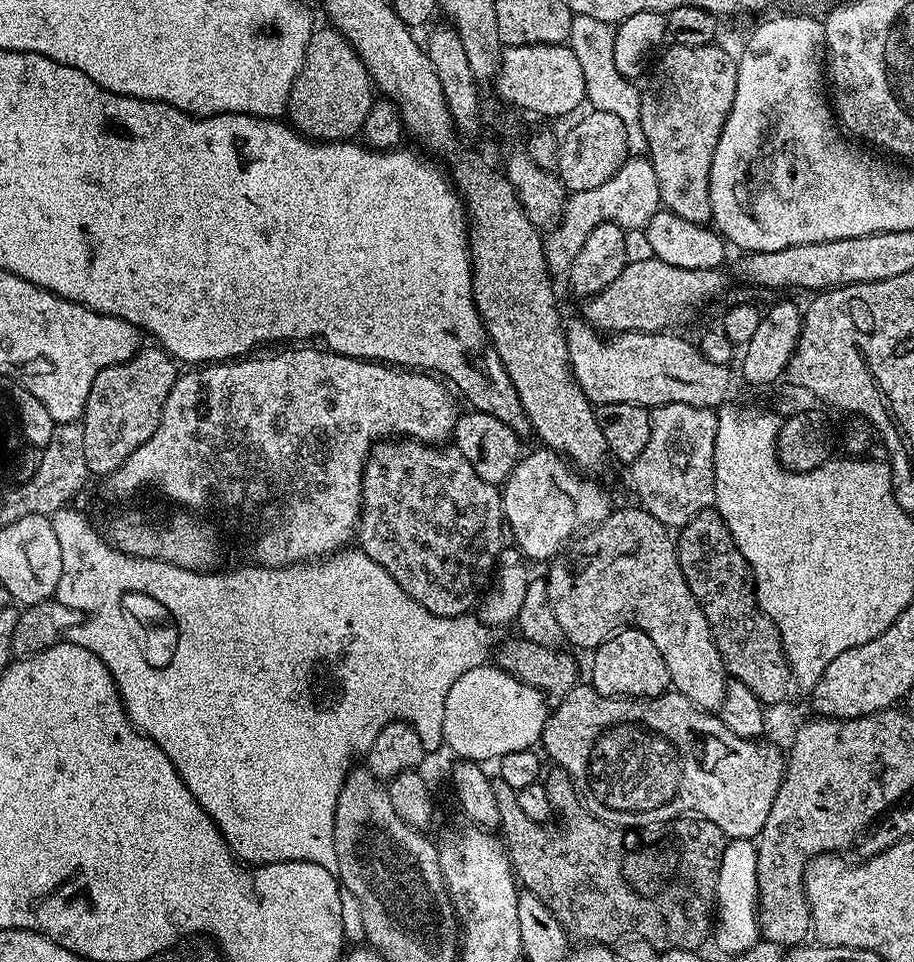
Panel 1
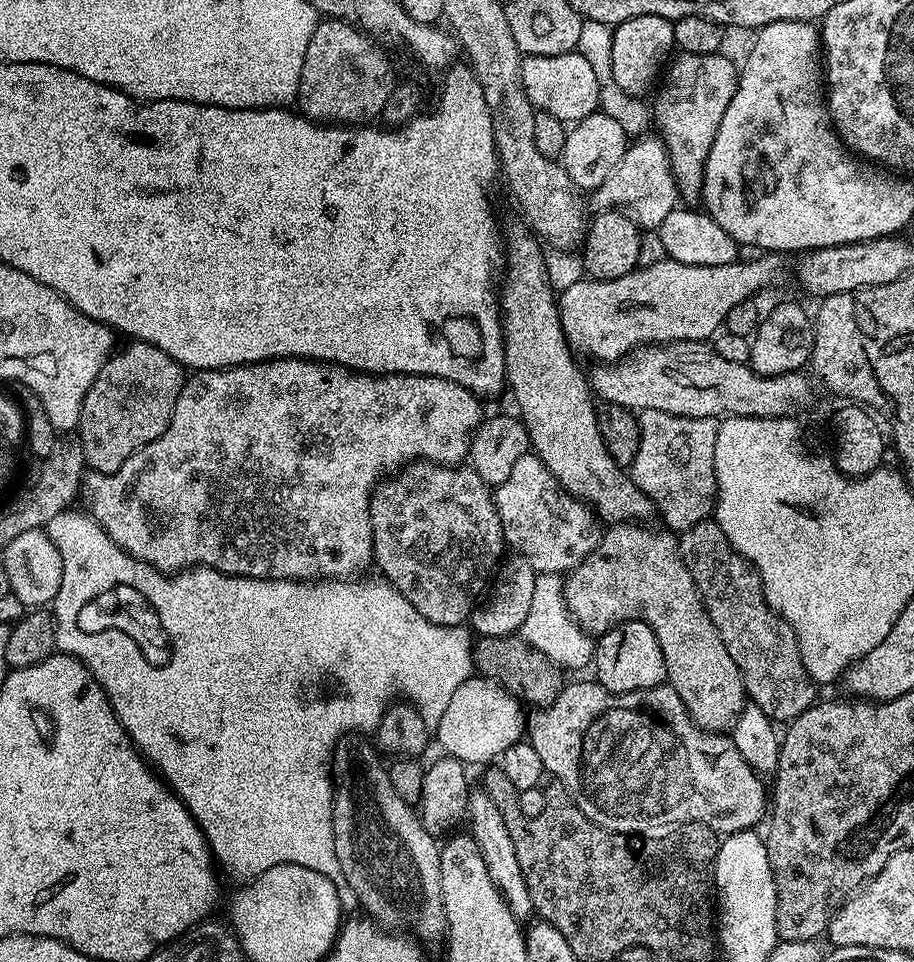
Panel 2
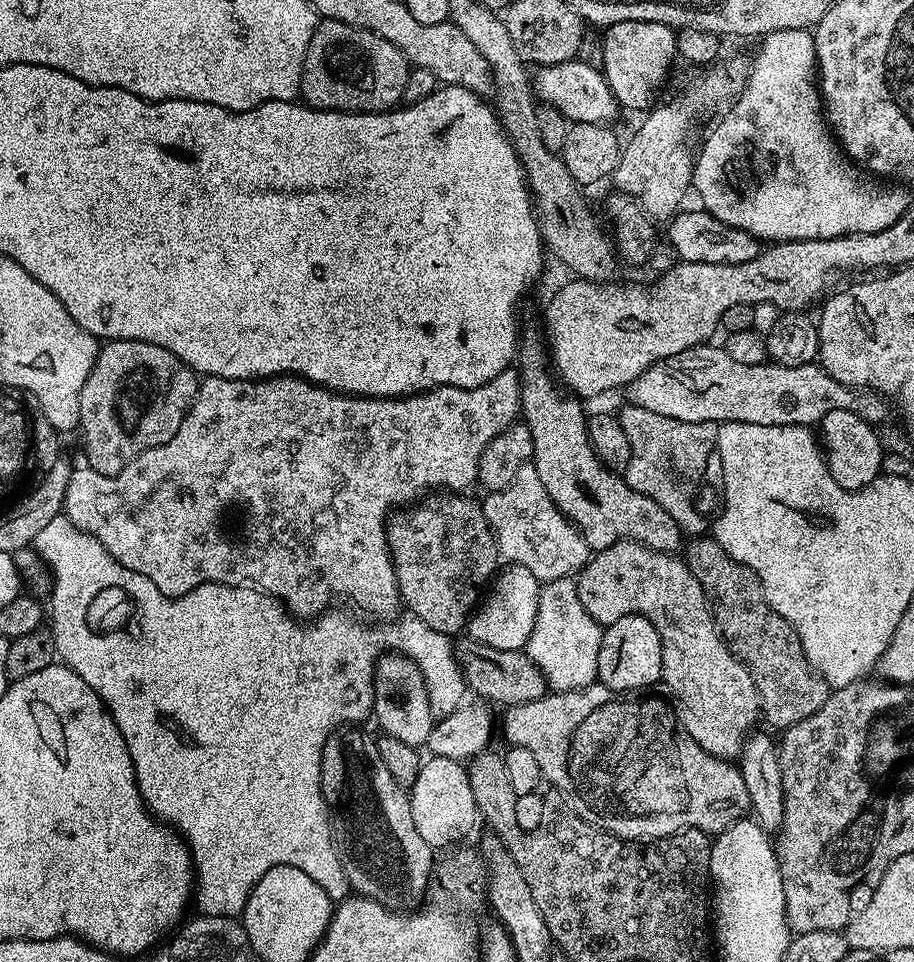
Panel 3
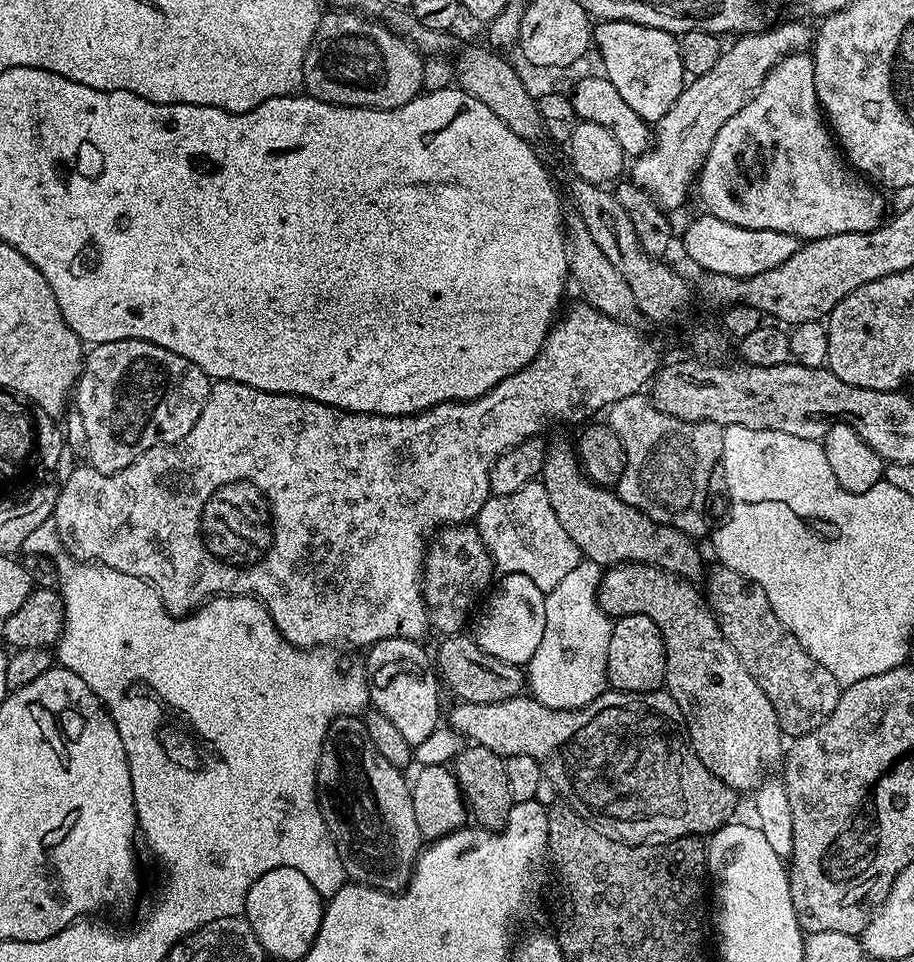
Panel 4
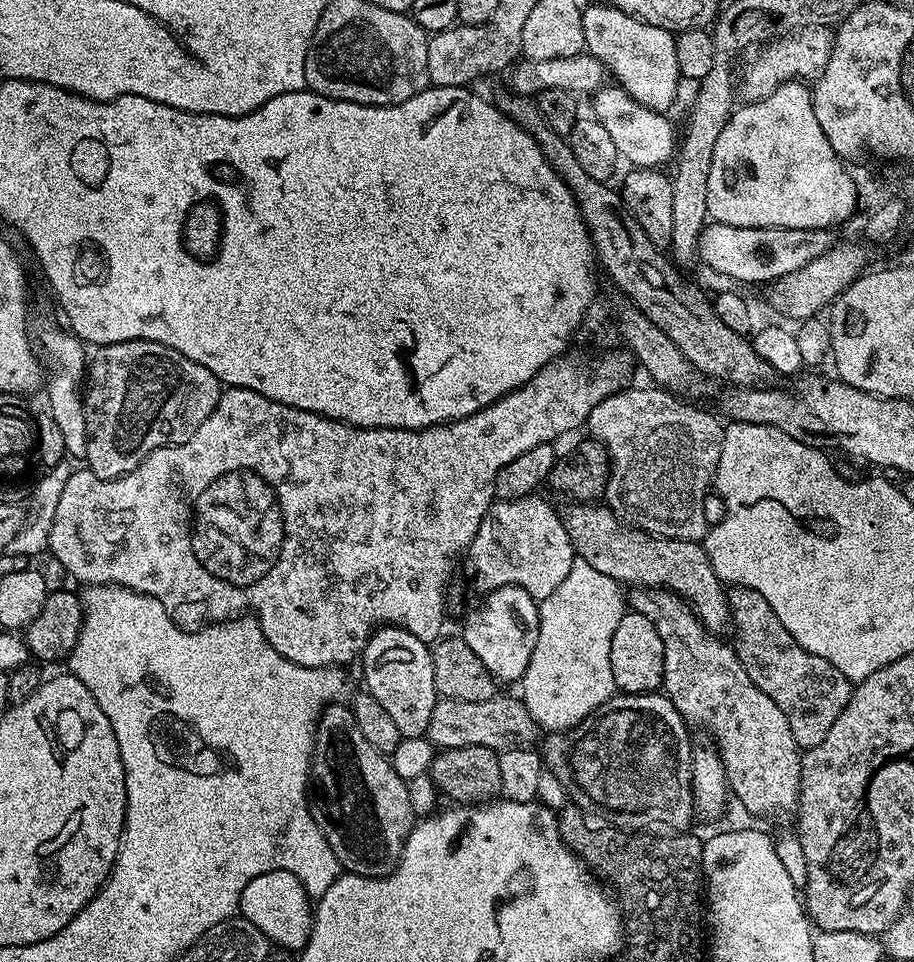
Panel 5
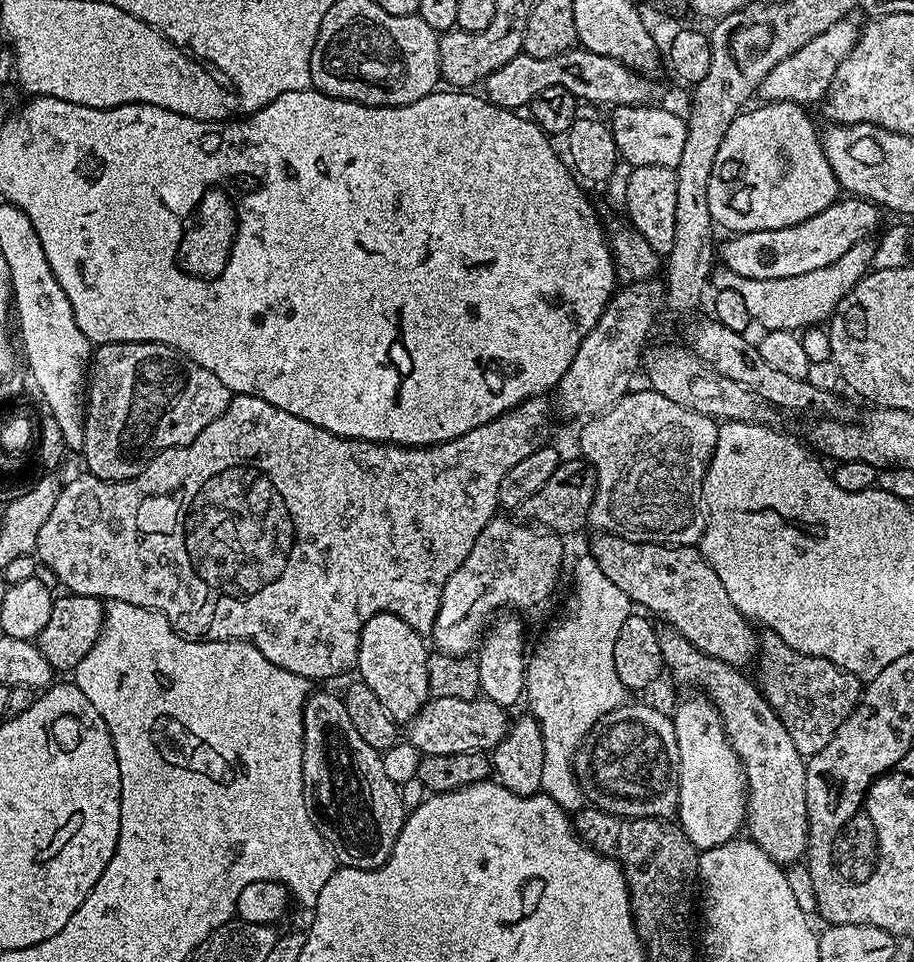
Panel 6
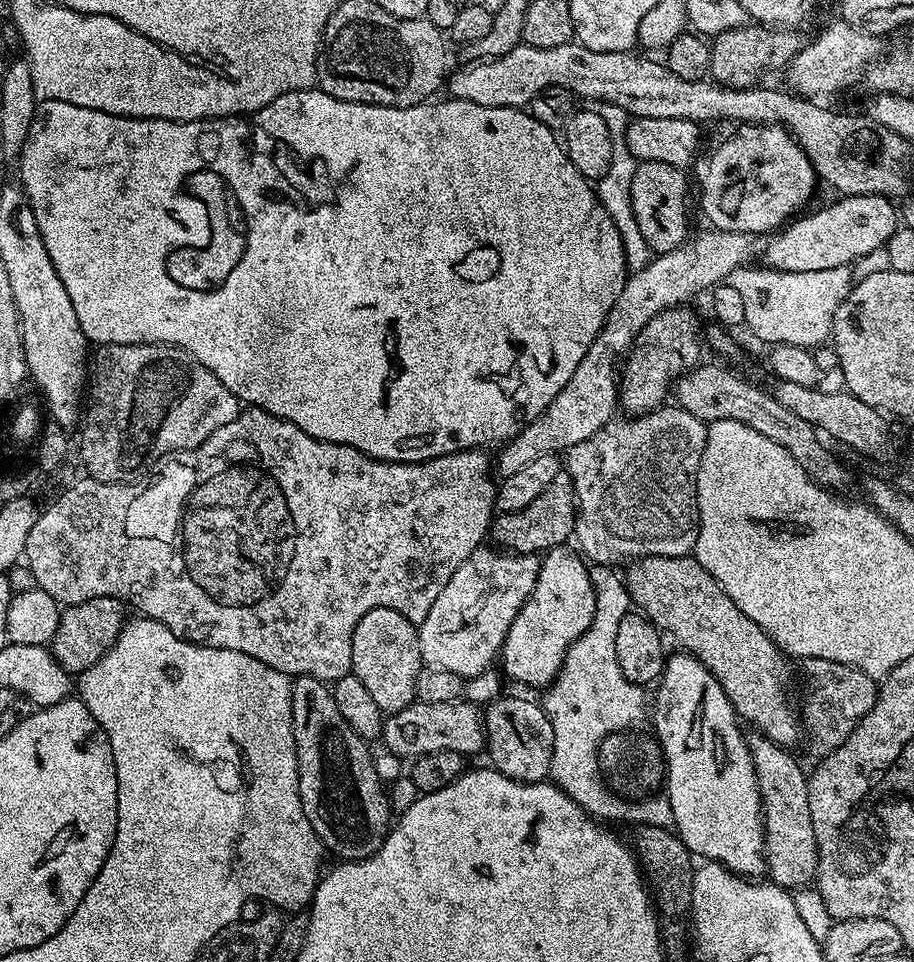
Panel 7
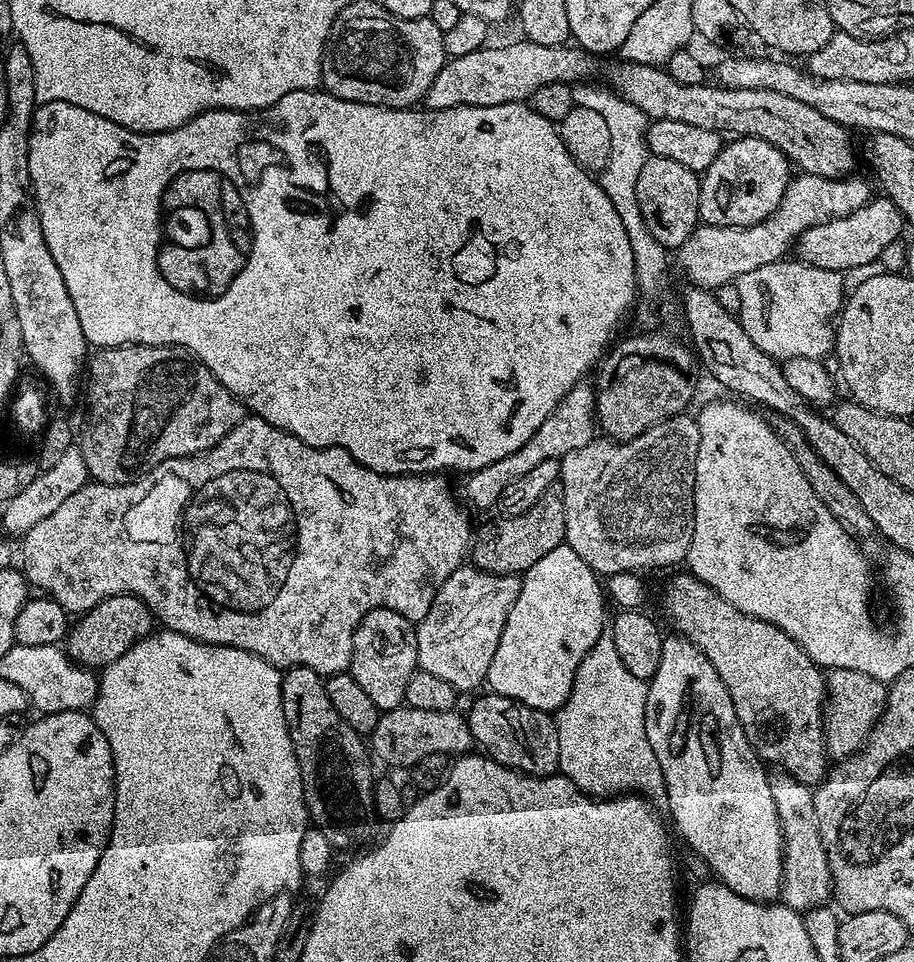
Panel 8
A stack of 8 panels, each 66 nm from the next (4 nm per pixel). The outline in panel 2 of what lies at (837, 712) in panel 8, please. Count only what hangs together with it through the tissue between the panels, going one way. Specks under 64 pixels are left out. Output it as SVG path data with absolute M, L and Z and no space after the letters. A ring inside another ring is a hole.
M715 519L699 520L694 526L679 533L678 543L680 557L686 570L690 570L690 578L694 578L694 586L698 590L706 614L710 622L714 622L722 638L722 646L730 650L730 658L734 658L740 676L744 679L747 699L756 704L759 710L762 710L762 713L773 722L779 722L779 720L791 722L795 716L801 716L811 704L817 703L818 688L808 677L808 671L800 657L794 630L764 601L764 587L760 581L759 572L749 564L746 557L741 556L732 547L722 526L716 523Z

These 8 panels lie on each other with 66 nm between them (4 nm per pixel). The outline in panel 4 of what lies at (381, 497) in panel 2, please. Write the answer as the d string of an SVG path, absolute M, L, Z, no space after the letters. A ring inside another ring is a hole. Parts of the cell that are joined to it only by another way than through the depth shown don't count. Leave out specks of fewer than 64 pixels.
M471 523L453 524L445 526L435 533L434 539L429 543L424 558L424 604L428 607L428 622L433 629L436 628L444 636L454 636L465 631L464 623L469 623L478 601L489 591L493 583L494 565L492 555L482 542L480 532Z

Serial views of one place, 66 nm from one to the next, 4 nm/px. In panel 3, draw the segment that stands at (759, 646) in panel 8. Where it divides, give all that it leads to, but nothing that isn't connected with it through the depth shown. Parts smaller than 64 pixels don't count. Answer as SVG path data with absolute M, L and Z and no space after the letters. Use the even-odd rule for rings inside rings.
M528 340L525 344L523 341L518 348L519 364L522 420L528 425L534 442L530 462L538 470L546 494L550 494L558 510L580 531L589 549L598 553L619 540L633 540L655 552L679 553L685 547L686 536L678 522L674 522L654 498L635 492L623 475L607 468L592 449L588 416L580 405L583 403L554 379L545 341Z

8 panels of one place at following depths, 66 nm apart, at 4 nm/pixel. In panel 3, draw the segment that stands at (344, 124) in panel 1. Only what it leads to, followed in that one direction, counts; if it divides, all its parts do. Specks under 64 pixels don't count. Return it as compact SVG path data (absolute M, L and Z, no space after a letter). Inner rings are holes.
M321 19L310 38L308 52L304 55L300 96L308 107L324 108L327 112L387 112L403 101L409 71L410 65L402 50L386 42L386 38L346 22Z

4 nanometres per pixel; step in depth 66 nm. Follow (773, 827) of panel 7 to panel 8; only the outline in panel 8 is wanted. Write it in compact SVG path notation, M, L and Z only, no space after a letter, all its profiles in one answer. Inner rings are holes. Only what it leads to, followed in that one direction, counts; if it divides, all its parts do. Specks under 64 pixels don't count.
M780 770L770 779L770 794L774 794L774 806L778 810L784 839L784 882L780 885L782 902L801 914L827 905L832 896L832 875L826 846L822 846L822 830L818 830L813 789Z

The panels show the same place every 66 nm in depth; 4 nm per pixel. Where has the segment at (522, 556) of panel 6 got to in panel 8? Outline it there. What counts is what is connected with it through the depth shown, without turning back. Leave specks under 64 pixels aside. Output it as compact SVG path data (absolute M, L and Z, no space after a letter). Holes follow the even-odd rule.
M462 566L442 582L426 618L416 628L416 659L419 671L429 672L450 682L457 693L469 692L488 678L490 662L506 618L520 593L519 575L494 576L475 566Z

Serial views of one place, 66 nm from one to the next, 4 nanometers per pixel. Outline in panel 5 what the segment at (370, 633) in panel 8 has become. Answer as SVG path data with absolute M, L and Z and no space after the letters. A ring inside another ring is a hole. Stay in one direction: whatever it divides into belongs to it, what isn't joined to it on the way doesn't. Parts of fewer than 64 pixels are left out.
M381 626L373 632L364 647L363 660L363 687L371 696L378 698L386 714L390 714L394 726L398 726L401 737L423 737L430 726L430 714L434 714L438 699L431 647L405 628Z

